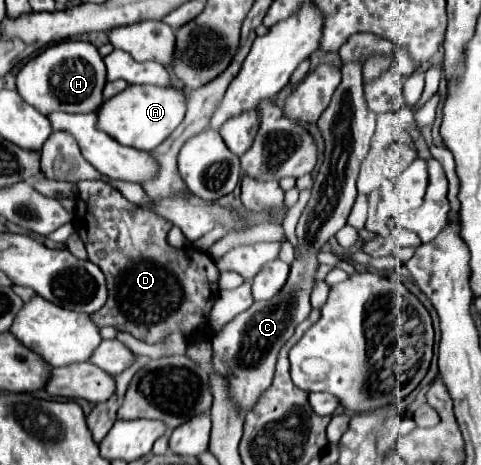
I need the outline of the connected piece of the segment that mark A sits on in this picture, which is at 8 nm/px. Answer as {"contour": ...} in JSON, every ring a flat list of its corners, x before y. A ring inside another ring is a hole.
{"contour":[[129,84,123,92,105,100,97,110,97,130,107,132,113,140,123,146,133,146,139,150,157,148,183,120,187,110,185,96,171,88,159,86,135,86]]}

